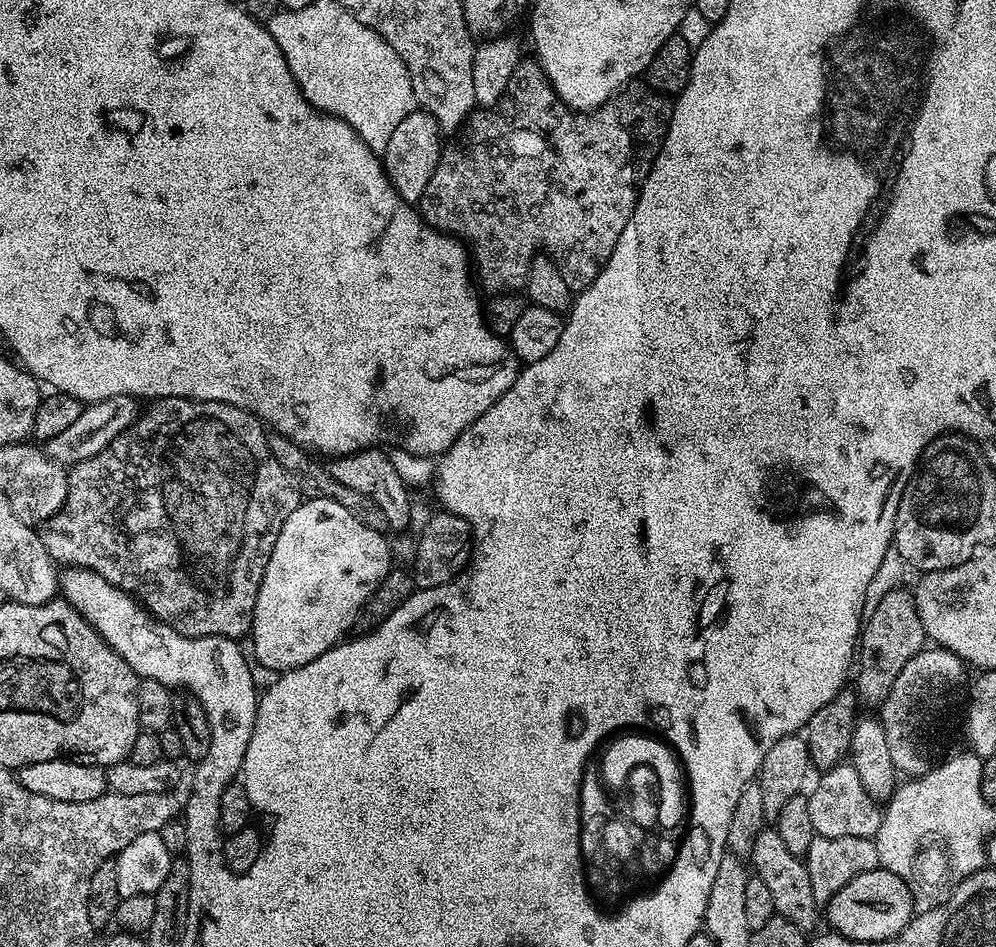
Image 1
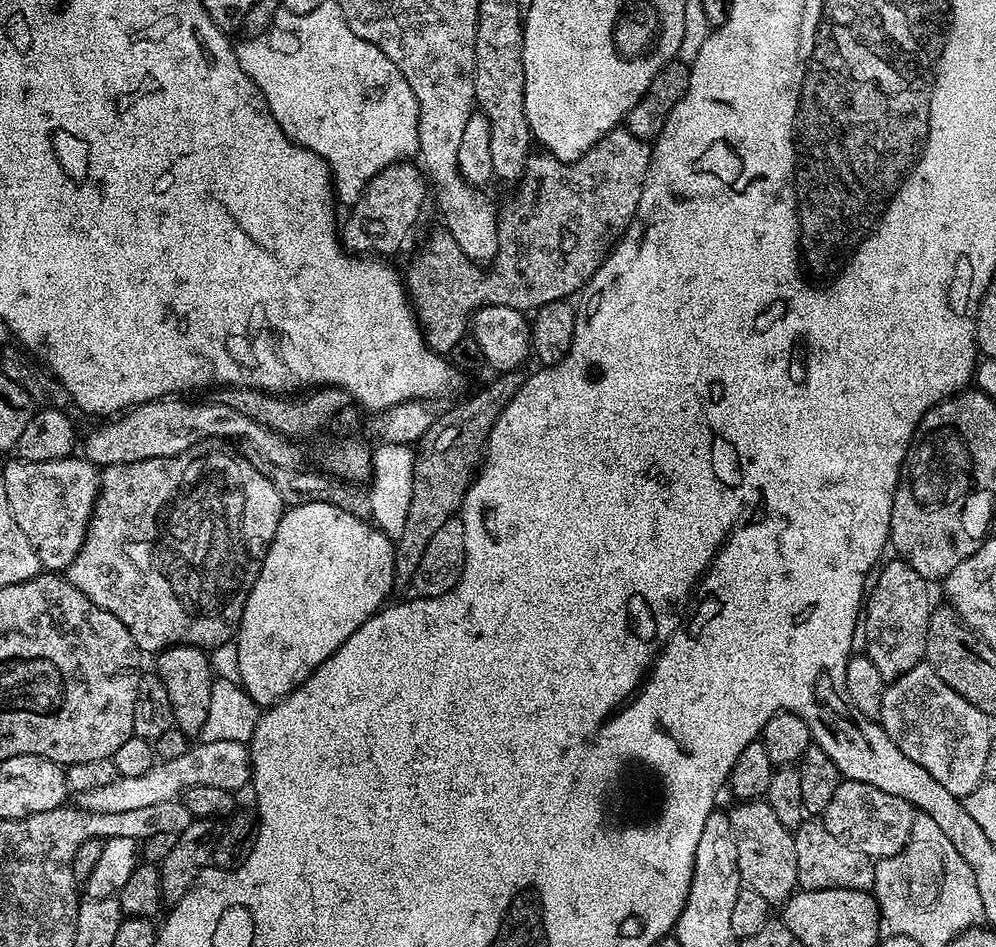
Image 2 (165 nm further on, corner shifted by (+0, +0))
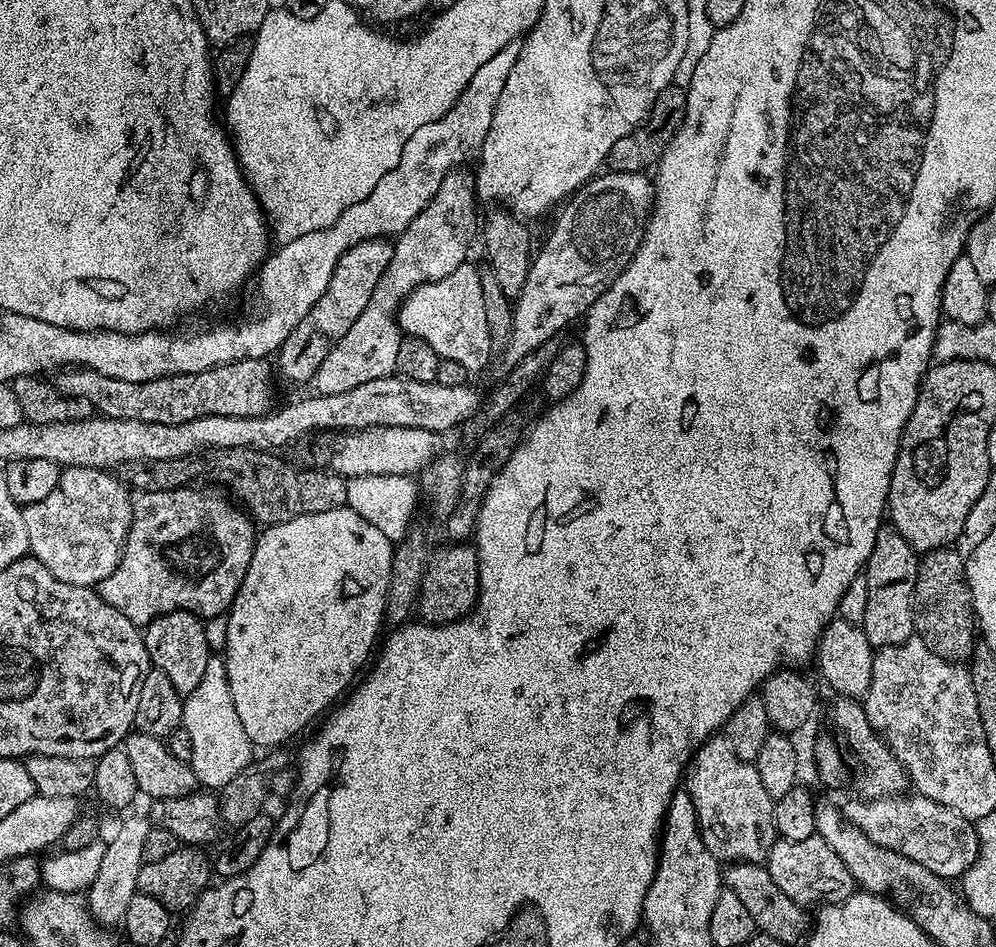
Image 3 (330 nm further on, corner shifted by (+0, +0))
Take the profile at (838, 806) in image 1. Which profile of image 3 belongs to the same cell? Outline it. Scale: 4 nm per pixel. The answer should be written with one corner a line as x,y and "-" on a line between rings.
919,794
908,795
884,796
880,800
855,798
848,805
843,805
844,818
866,834
870,842
921,863
938,876
962,877
980,854
975,823
930,798

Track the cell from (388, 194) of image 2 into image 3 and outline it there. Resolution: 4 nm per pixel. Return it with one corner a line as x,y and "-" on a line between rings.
387,239
367,240
358,242
358,246
350,246
350,250
346,250
346,254
342,254
342,258
338,258
338,266
334,266
334,274
330,274
330,286
326,286
326,294
322,294
322,298
318,298
318,302
314,302
314,310
310,310
310,314
306,314
306,318
302,318
302,322
298,322
298,326
294,326
294,330
290,330
286,342
282,342
278,353
279,375
281,372
292,384
304,384
307,380
309,383
315,377
318,366
322,366
322,362
326,362
326,354
330,354
330,350
334,350
334,346
340,341
342,334
346,334
346,330
350,330
350,326
354,326
354,322
358,322
358,314
362,314
362,310
366,310
366,302
370,302
370,294
374,294
374,286
378,286
378,278
382,278
386,266
390,266
392,249
393,245

